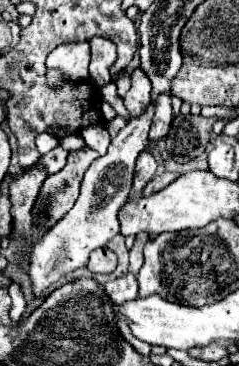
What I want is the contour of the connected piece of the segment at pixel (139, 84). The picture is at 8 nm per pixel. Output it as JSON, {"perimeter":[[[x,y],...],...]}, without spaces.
{"perimeter":[[[134,69],[134,73],[132,73],[132,87],[124,95],[124,107],[128,109],[130,119],[142,115],[150,103],[152,103],[150,79],[144,75],[142,69]]]}

